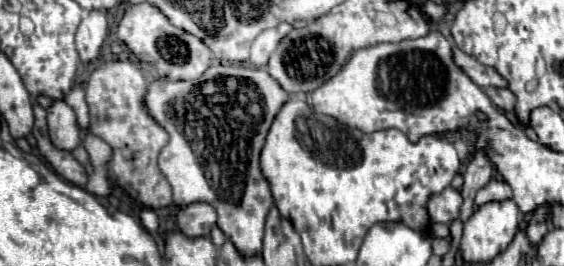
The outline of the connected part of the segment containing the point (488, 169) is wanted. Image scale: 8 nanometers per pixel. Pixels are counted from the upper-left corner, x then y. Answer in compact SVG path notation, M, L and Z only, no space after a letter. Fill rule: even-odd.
M480 148L474 154L474 158L468 164L468 170L464 174L464 188L462 188L464 202L462 202L462 210L460 210L460 220L462 222L466 222L472 216L474 196L482 186L486 186L490 182L490 178L492 178L492 162L488 158L486 148Z

